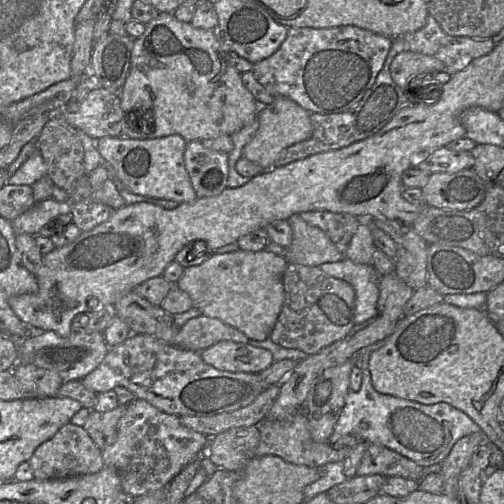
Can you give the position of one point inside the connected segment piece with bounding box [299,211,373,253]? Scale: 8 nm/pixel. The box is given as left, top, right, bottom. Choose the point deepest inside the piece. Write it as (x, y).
(340, 227)

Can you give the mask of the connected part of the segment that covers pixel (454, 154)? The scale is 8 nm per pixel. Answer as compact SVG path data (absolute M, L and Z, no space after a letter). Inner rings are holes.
M442 147L431 153L416 168L429 173L456 173L472 169L474 157L470 151L456 151Z

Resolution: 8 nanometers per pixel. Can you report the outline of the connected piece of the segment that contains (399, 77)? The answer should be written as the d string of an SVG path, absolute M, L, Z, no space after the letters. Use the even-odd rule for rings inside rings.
M401 52L390 65L392 80L406 91L416 76L434 71L446 71L444 63L435 57L415 52Z

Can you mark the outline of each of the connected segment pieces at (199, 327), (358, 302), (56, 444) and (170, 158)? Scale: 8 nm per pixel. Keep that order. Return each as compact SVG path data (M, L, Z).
M201 315L188 320L179 328L175 346L200 353L221 341L248 344L249 338L218 319Z
M348 258L318 267L333 278L349 283L355 290L355 323L364 324L377 314L380 276L372 265L354 263Z
M70 423L61 427L57 433L39 445L28 460L34 479L66 479L81 475L94 474L104 467L101 450L95 445L88 433Z
M180 135L149 139L102 137L96 140L96 149L129 192L178 204L197 199L184 165L186 145L187 141Z

